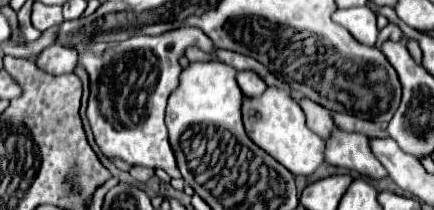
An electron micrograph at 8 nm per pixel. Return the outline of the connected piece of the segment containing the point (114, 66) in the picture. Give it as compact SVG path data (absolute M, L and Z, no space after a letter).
M177 28L161 36L133 36L115 44L79 46L81 66L85 66L91 78L87 120L103 154L119 156L133 166L163 168L171 178L181 178L163 118L167 98L179 82L179 58L189 46L209 52L213 42L203 30Z

